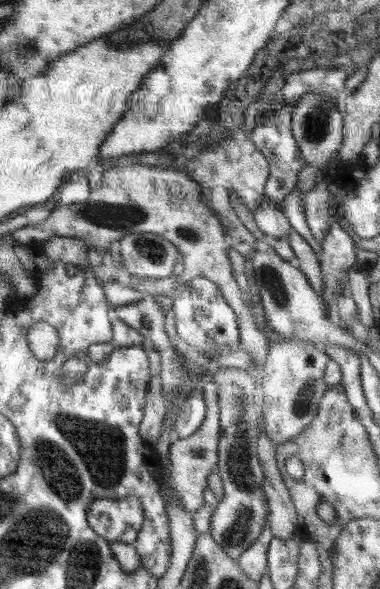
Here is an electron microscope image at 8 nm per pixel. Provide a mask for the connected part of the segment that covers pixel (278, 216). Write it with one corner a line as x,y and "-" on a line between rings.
267,196
254,211
254,219
269,241
287,238
288,233
292,230
287,216
280,207
271,203

